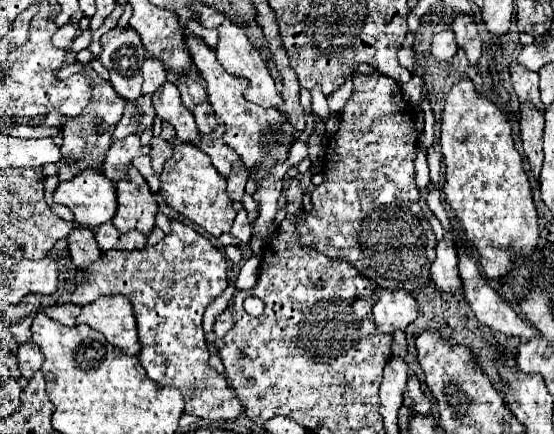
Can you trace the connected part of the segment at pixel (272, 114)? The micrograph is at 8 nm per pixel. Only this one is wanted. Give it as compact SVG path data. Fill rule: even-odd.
M187 33L187 49L191 51L193 63L197 65L201 77L207 81L207 95L209 103L215 111L215 115L225 125L225 141L227 145L245 161L251 175L255 175L257 187L261 185L261 179L271 171L271 167L277 161L285 161L289 155L289 149L295 141L295 129L287 121L287 115L281 109L263 109L255 103L245 101L245 89L247 79L231 75L223 69L223 65L217 61L215 51L207 47L201 39L191 37Z

